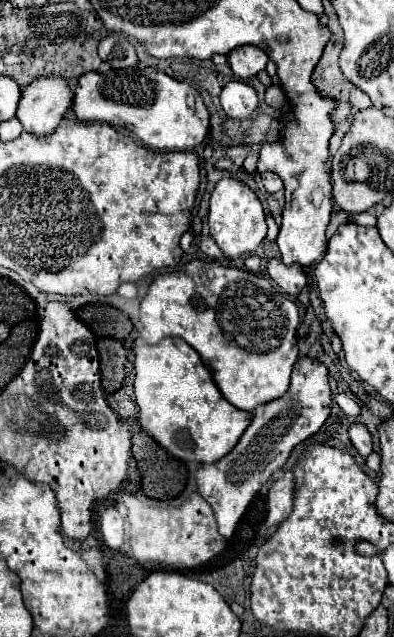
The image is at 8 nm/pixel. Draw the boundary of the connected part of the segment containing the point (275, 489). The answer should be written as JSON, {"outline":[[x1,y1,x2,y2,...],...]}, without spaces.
{"outline":[[286,471,268,491,268,515,266,527,278,527,292,511,292,471]]}

